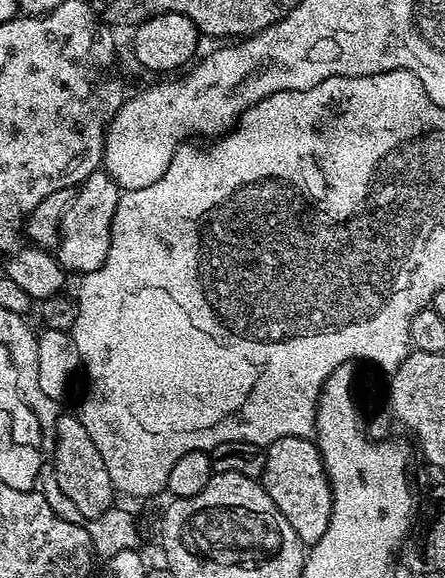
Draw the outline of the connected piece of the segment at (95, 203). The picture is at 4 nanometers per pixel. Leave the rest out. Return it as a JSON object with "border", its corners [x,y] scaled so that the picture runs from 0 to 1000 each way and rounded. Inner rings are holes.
{"border":[[[236,292],[204,298],[164,337],[160,360],[137,382],[137,415],[124,434],[124,445],[148,471],[164,467],[182,478],[213,471],[240,450],[240,429],[249,415],[249,388],[258,381],[258,360],[267,353],[276,330],[261,311]]]}

